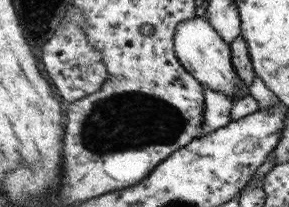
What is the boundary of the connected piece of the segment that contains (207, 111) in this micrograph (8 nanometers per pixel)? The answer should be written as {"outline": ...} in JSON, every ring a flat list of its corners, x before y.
{"outline":[[206,86,200,87,202,93,201,110,204,123,200,125,198,136,203,136,216,129,223,128,230,122,230,108,232,101,228,96,212,90]]}

